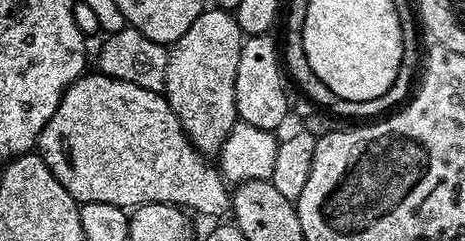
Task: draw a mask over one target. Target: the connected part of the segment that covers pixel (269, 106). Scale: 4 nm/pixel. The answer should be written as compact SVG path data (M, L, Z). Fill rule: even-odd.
M270 34L266 35L248 35L243 40L243 48L241 49L241 61L237 61L237 81L235 82L235 114L242 122L248 123L249 125L257 125L257 129L265 129L266 131L278 132L279 126L287 119L287 87L283 84L285 80L285 67L281 62L281 47L278 42L275 43L271 40Z

